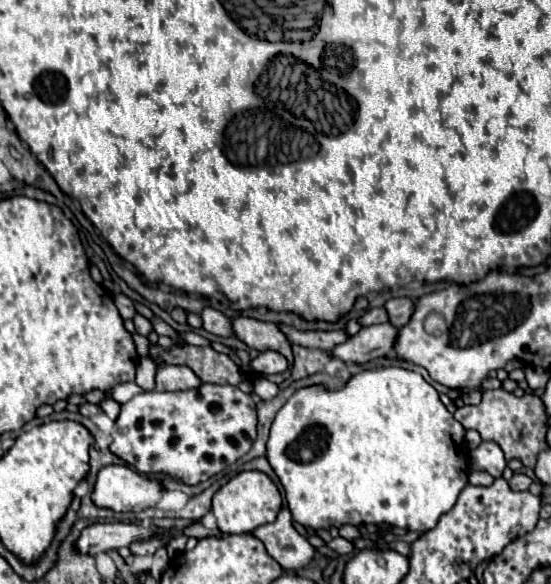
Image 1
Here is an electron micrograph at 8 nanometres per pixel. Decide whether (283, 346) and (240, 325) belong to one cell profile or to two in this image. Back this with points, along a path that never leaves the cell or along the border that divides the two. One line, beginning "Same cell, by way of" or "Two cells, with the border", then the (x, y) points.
Same cell, by way of (264, 330)

